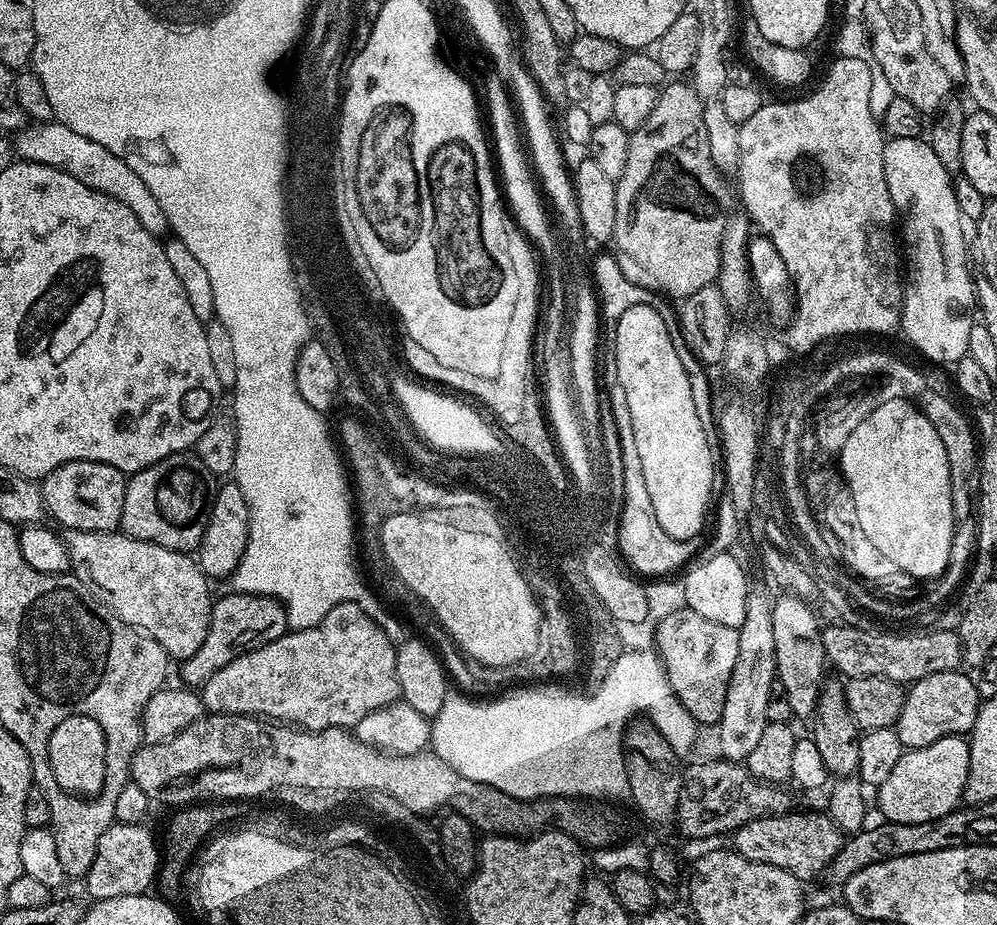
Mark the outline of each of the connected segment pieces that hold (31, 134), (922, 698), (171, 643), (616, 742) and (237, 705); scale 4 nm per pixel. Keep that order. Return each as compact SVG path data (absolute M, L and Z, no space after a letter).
M59 122L33 123L25 127L15 140L14 152L15 155L17 152L20 160L62 170L70 174L70 178L78 178L82 186L90 186L90 190L98 190L110 198L118 198L118 202L130 206L134 218L138 218L138 222L142 222L142 226L146 226L152 236L160 238L169 231L168 219L162 211L162 206L158 206L158 198L154 198L154 194L150 194L150 189L146 187L146 182L142 182L142 178L138 178L138 174L134 174L134 170L130 170L130 166L122 162L118 154L110 154L106 146L90 142L90 138L85 138L83 134L70 130L70 126Z
M964 670L930 674L905 691L904 705L894 727L905 749L930 746L930 742L938 742L938 738L971 733L981 703L975 679Z
M120 530L115 532L69 531L66 536L66 543L68 545L68 553L70 554L70 562L72 563L70 569L71 575L76 576L78 582L82 582L82 586L86 586L86 590L90 590L90 594L93 598L99 600L101 604L105 604L119 620L126 622L129 626L136 629L136 631L144 633L145 636L154 638L154 642L158 642L158 646L165 648L173 661L186 661L200 649L202 641L206 638L206 630L210 626L210 614L212 613L214 595L212 596L211 590L208 589L208 587L210 587L208 577L205 576L203 570L200 569L199 563L197 563L189 553L166 550L166 546L158 546L154 542L146 542L145 540L134 538L133 536L126 536L123 531Z
M621 651L619 657L613 662L613 668L606 675L606 683L603 691L595 696L595 699L577 699L575 696L564 695L559 691L528 691L519 696L512 696L505 700L500 697L497 704L491 704L488 707L477 707L474 704L464 704L464 708L452 708L452 728L432 728L432 738L430 741L431 751L435 752L442 762L446 762L462 778L470 778L474 782L484 784L488 788L500 790L502 794L508 794L515 800L542 800L554 796L567 796L569 798L587 798L589 801L596 800L616 800L619 796L627 797L629 795L628 787L624 784L624 768L620 768L620 726L624 719L633 713L633 709L647 709L655 716L655 725L664 729L669 740L677 748L688 747L690 739L698 738L698 725L696 719L692 717L687 710L680 705L680 700L672 693L672 687L668 685L668 678L664 675L663 667L660 663L660 657L655 651L649 652L628 652Z
M342 602L309 628L289 630L274 642L244 652L226 662L199 689L209 713L226 716L254 716L268 722L279 722L301 730L321 732L324 728L355 729L366 714L400 700L396 644L354 602Z

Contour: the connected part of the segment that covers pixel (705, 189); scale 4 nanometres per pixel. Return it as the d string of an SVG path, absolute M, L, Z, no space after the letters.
M665 83L659 89L656 101L654 102L654 110L650 110L650 118L646 118L646 122L642 124L638 131L629 135L630 154L626 154L626 170L622 170L622 174L616 181L616 222L614 224L614 234L612 240L616 249L614 255L618 266L622 270L622 274L626 274L626 278L630 278L630 282L634 282L638 286L642 286L646 290L657 293L665 298L683 298L694 294L694 290L702 290L702 286L717 283L720 275L720 251L722 250L722 238L724 231L728 225L730 217L733 215L732 198L734 202L734 188L727 184L725 173L718 170L718 166L714 166L714 158L710 156L710 142L706 138L706 122L704 121L705 101L692 88L691 83L684 84Z

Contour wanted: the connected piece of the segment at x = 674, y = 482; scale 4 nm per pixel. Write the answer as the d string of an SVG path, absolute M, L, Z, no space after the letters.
M643 304L642 306L630 306L630 310L626 310L626 314L622 314L622 318L616 327L616 335L614 337L616 343L616 368L614 374L618 378L618 382L622 382L622 390L626 390L626 403L630 405L630 422L634 425L634 442L638 446L638 455L642 462L642 474L646 478L646 490L650 494L650 506L654 506L654 518L658 518L658 526L662 526L662 530L666 530L666 534L670 534L670 538L675 540L690 540L699 537L699 532L704 528L704 519L708 516L708 502L712 496L712 479L718 474L718 464L712 461L714 448L706 442L706 430L702 430L701 420L697 417L697 411L694 410L693 395L690 392L689 379L686 376L686 369L682 366L682 361L674 350L674 342L671 341L670 333L666 330L666 324L662 320L662 314L658 308L651 308Z

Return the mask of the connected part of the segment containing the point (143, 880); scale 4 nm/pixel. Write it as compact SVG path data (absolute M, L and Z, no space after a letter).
M113 822L98 838L98 846L94 850L94 862L90 862L90 870L86 877L87 895L93 901L106 898L126 898L142 896L153 887L156 873L160 870L162 859L158 840L152 837L147 823L118 824Z

